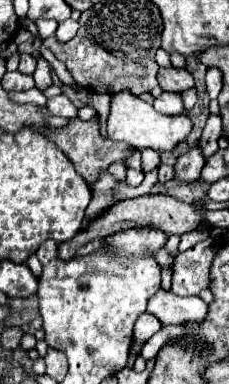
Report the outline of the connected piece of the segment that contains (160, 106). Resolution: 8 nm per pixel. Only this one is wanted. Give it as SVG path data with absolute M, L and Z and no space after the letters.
M162 93L154 101L154 109L162 115L182 115L184 105L182 105L182 95L180 93Z

